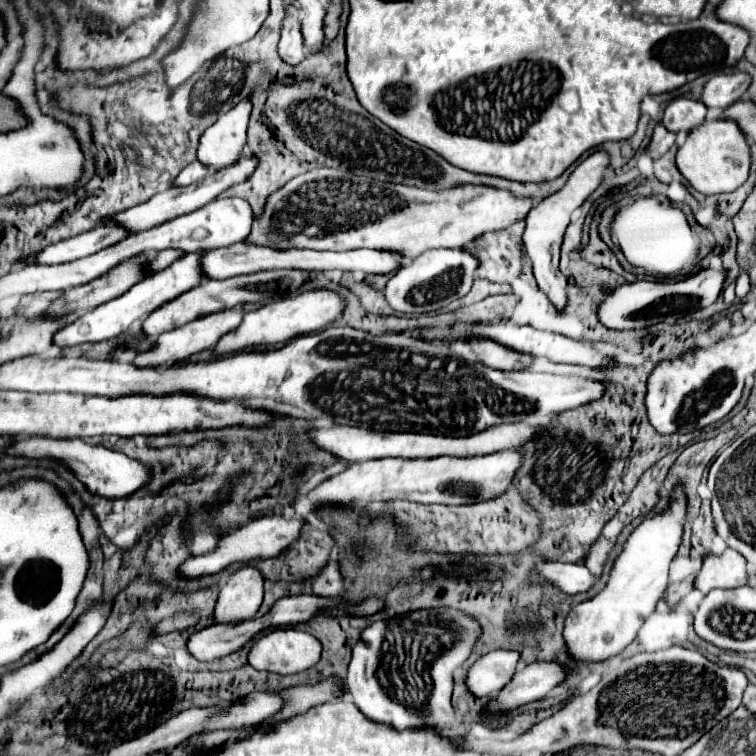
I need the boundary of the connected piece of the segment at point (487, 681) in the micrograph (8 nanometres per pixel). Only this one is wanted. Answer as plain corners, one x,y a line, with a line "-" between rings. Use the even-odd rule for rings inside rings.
504,649
480,657
468,671
466,679
468,689
476,697
498,693
514,677
518,661
520,661
518,651
504,651

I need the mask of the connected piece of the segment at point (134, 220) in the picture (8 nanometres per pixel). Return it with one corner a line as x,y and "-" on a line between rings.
246,153
246,155
242,155
236,163
228,165
226,169
214,169
214,171
210,171
202,181
198,181
198,183
194,183
194,185
188,185
188,187
170,187
170,189
166,189
164,193
154,195
148,203
142,203
142,205
136,205
134,209
126,209
126,211
118,213
118,217
112,217
112,221
118,223
118,225
124,225
126,229
130,229
130,233
146,231
146,229
150,229
150,227
154,227
154,225
160,225
162,221
170,221
170,219
174,219
174,217
180,217
180,215
184,215
184,213
192,213
194,209
204,207
206,203
210,203
212,199
216,199
222,191
226,191
228,187
246,181
246,179
254,173
256,167
258,167
258,159
256,159
254,155
248,155
248,153

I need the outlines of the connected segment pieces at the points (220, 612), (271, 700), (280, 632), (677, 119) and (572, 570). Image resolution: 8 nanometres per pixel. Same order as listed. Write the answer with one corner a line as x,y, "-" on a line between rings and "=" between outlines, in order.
242,565
236,573
230,575
226,585
220,589
216,607
214,607
214,623
230,625
254,619
264,595
264,579
258,569
250,565
=
250,693
242,699
242,703
234,703
230,713
222,713
218,717
218,725
244,725
244,723
258,723
274,715
282,707
282,701
276,693
=
278,627
266,633
264,637
260,637
252,645
248,653
248,665
252,665
256,671
292,675
292,673
300,673
300,671
314,667
320,661
320,653
322,653
322,645
318,643
314,635
300,631
300,629
292,629
292,627
=
678,97
678,99
668,103
668,107
664,111
662,125
672,133
690,131
692,127
700,125
706,119
706,113
708,113
708,109
702,101
=
544,561
544,563
538,565
538,573
550,585
554,585
556,589
560,589
560,591
564,591
568,595
576,595
576,593
586,591
594,581
590,571
582,563

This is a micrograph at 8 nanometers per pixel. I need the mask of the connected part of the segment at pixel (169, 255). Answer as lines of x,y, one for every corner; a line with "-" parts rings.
160,251
154,259
152,259
152,263
150,263
150,271
158,271
158,269
164,269
166,265
170,265
170,261
176,261
178,257
182,257
184,253
176,253
176,251

